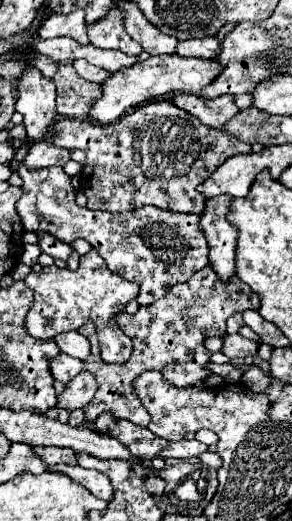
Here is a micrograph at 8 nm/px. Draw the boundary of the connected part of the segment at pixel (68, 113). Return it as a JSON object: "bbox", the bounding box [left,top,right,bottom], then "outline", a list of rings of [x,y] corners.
{"bbox":[53,65,103,119],"outline":[[[59,65],[53,83],[57,87],[57,113],[71,119],[87,119],[91,101],[97,101],[103,93],[101,85],[83,81],[73,65]]]}

